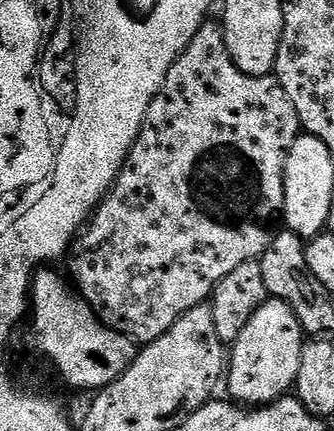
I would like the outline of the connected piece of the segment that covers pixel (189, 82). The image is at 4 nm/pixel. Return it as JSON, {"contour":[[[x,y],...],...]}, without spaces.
{"contour":[[[207,21],[192,37],[192,41],[184,49],[182,56],[168,69],[168,77],[156,93],[148,113],[144,117],[144,125],[128,153],[128,157],[122,166],[122,172],[110,188],[109,195],[98,204],[98,210],[94,212],[76,250],[69,256],[70,275],[73,286],[79,295],[88,301],[88,305],[98,315],[100,322],[113,331],[119,331],[122,335],[133,339],[135,344],[145,345],[164,337],[188,309],[196,309],[203,306],[213,296],[216,285],[245,263],[253,263],[261,260],[262,254],[268,249],[268,245],[274,239],[275,228],[270,228],[274,222],[279,222],[284,205],[284,165],[288,161],[288,153],[300,134],[298,114],[288,101],[288,93],[278,84],[277,78],[267,77],[257,79],[246,75],[232,61],[232,57],[226,51],[226,45],[222,41],[222,29],[217,22]]]}

